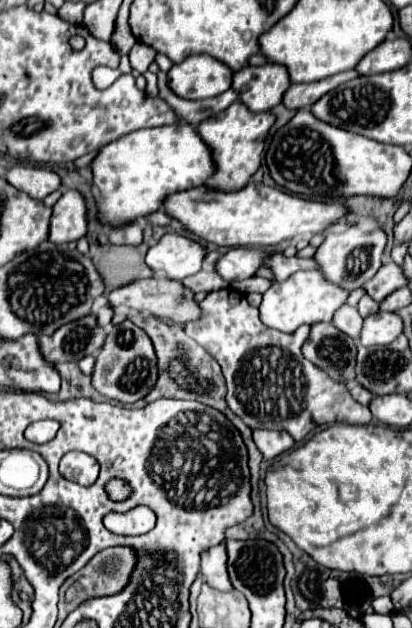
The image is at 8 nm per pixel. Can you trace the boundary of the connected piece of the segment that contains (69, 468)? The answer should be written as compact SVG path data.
M67 453L61 459L59 473L65 479L75 481L79 485L91 485L97 481L99 463L91 455L85 455L85 453Z

